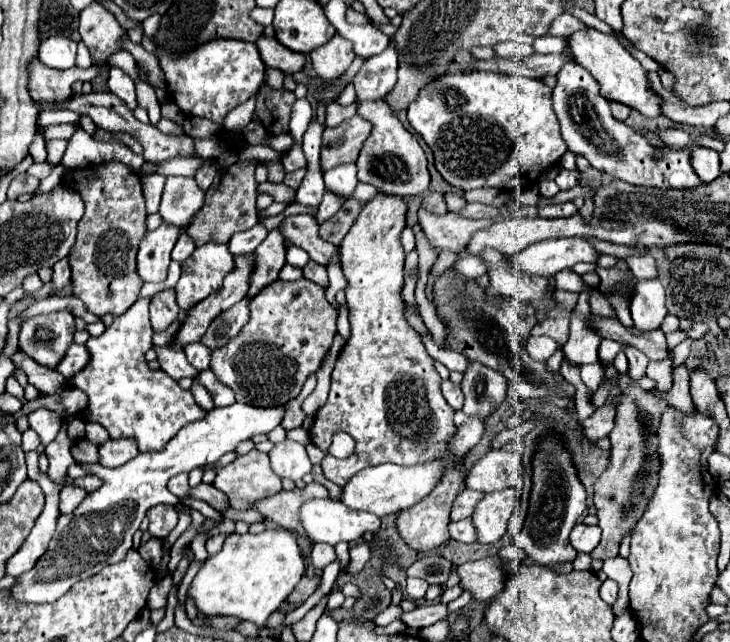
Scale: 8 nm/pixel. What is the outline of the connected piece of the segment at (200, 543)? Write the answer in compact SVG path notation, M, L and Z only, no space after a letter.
M205 531L197 534L190 543L190 547L192 546L195 560L205 561L209 557L205 548L208 533L209 531Z

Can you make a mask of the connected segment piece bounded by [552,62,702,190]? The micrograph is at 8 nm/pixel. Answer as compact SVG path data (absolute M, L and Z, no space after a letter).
M568 64L558 74L558 86L554 88L554 112L560 122L562 138L570 152L584 156L592 168L610 174L612 178L636 184L636 186L656 186L662 190L670 188L692 188L702 184L690 164L690 152L688 150L664 150L664 156L660 162L652 158L656 152L654 146L648 144L648 140L626 126L624 122L618 122L610 112L610 102L600 96L598 82L580 66L580 64Z

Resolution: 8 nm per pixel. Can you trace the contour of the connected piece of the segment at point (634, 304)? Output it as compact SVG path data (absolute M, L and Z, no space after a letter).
M658 278L636 282L636 294L630 302L630 312L634 326L638 330L656 330L666 318L664 306L664 288Z

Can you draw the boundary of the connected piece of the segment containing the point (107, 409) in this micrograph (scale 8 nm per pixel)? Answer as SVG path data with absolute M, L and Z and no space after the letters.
M154 296L140 298L126 314L114 318L114 324L98 338L86 342L92 362L84 372L70 378L70 384L88 394L90 404L80 414L86 422L102 424L110 438L136 438L140 452L162 450L180 428L200 420L206 412L196 406L190 390L180 388L162 370L150 370L144 354L154 346L148 306Z

